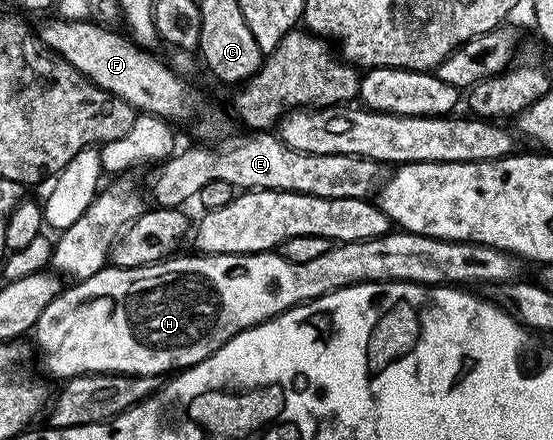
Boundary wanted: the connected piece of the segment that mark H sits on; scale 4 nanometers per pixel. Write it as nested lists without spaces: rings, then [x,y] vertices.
[[[391,231],[367,241],[338,243],[308,263],[289,262],[278,251],[182,256],[171,255],[155,265],[131,269],[105,267],[86,280],[67,284],[44,308],[32,330],[43,367],[61,379],[78,377],[81,373],[123,373],[133,377],[161,378],[162,373],[170,375],[208,359],[240,331],[271,321],[292,307],[349,285],[365,281],[414,281],[417,285],[474,287],[470,285],[480,283],[489,287],[517,281],[523,276],[523,262],[503,249],[475,241],[445,241],[405,231]]]

